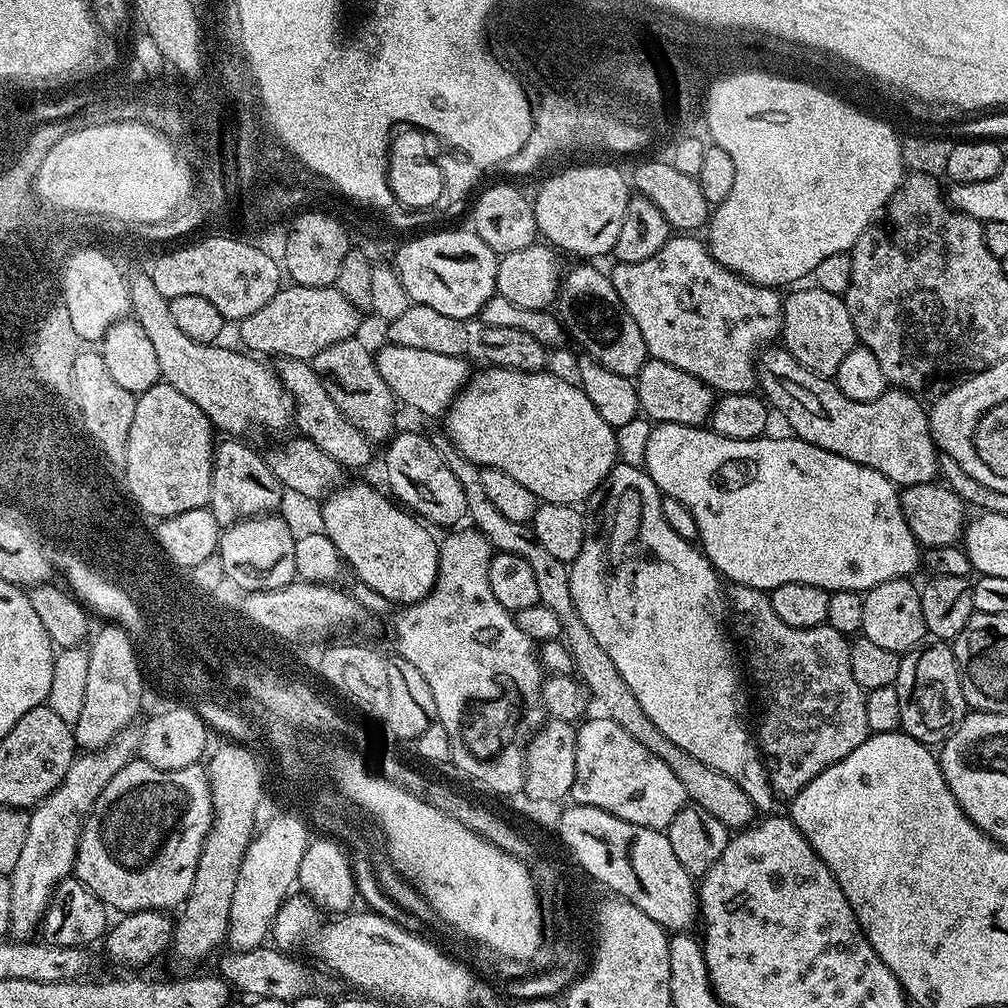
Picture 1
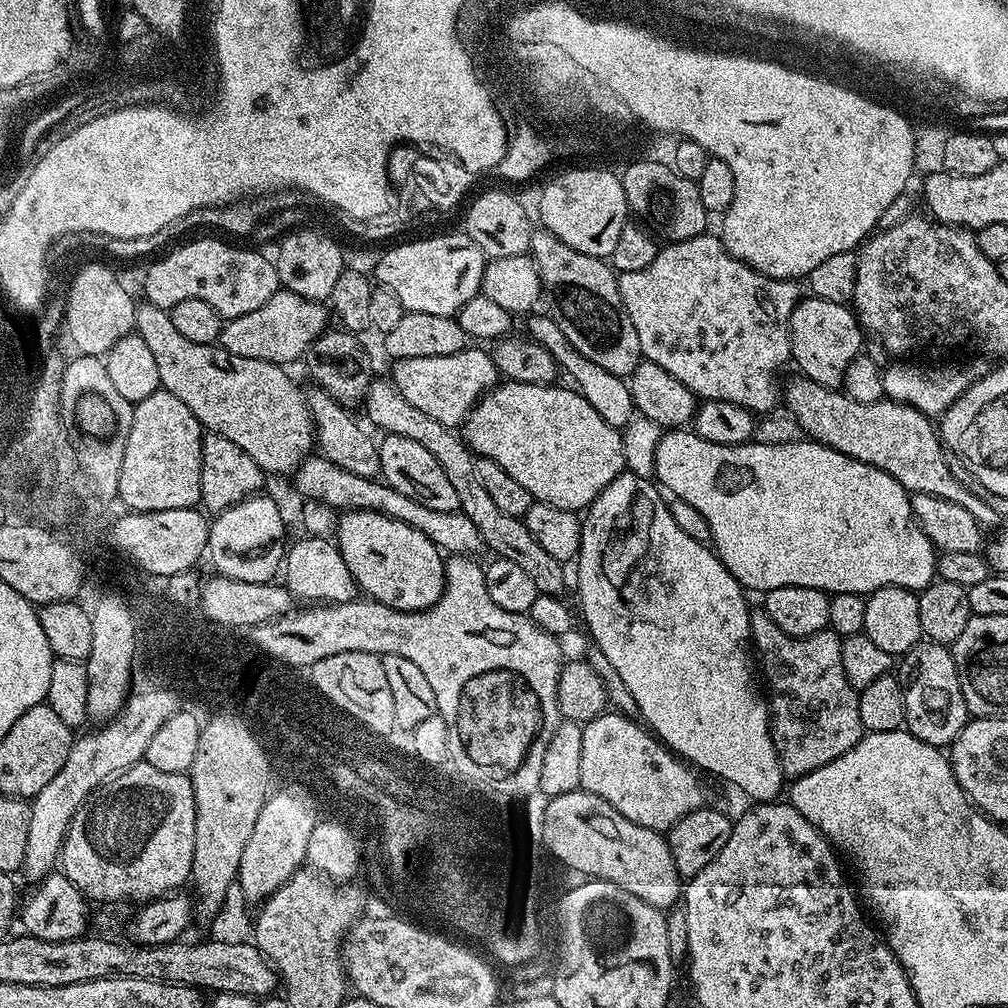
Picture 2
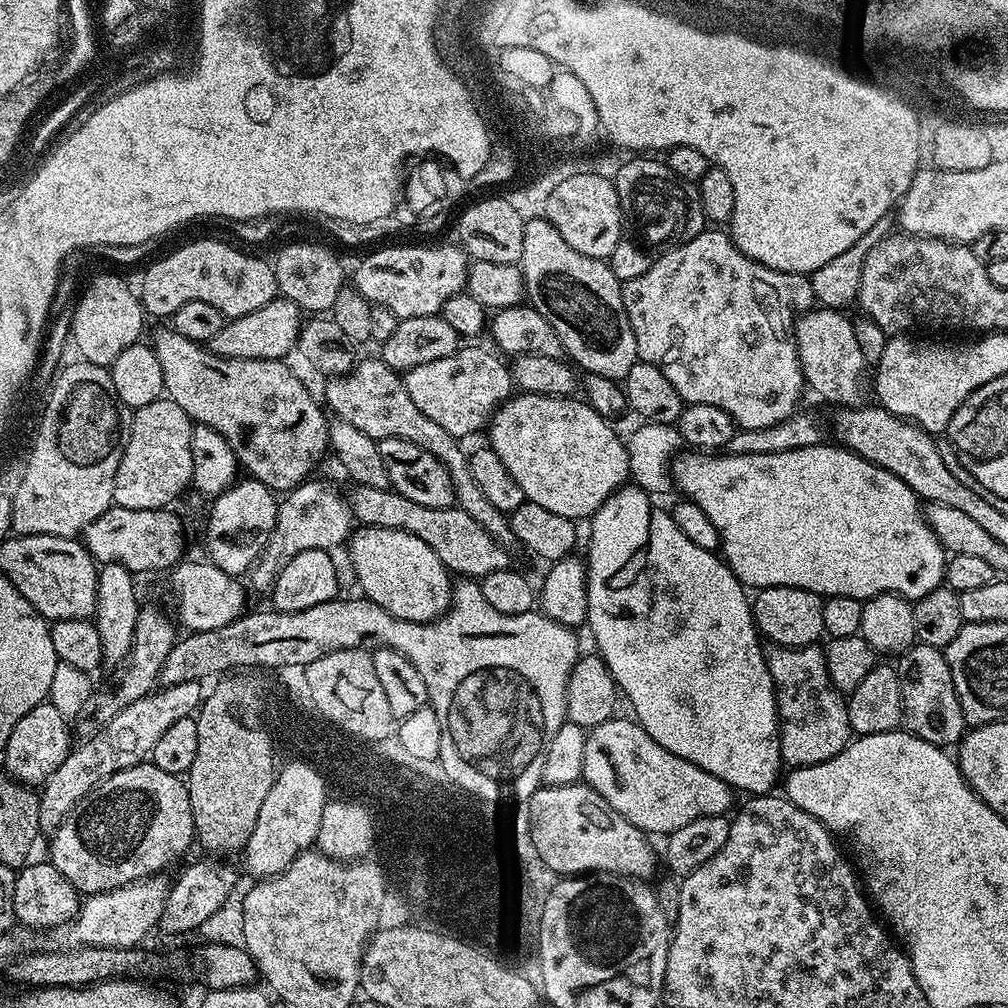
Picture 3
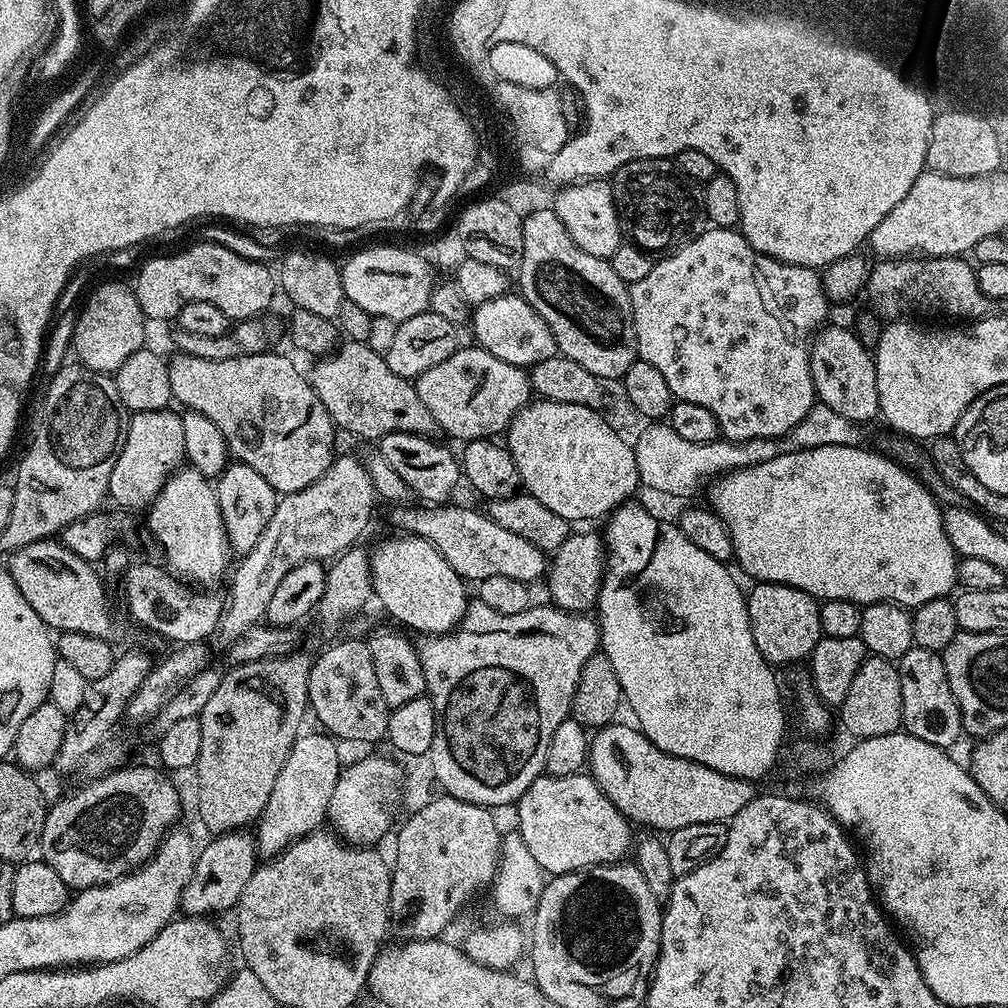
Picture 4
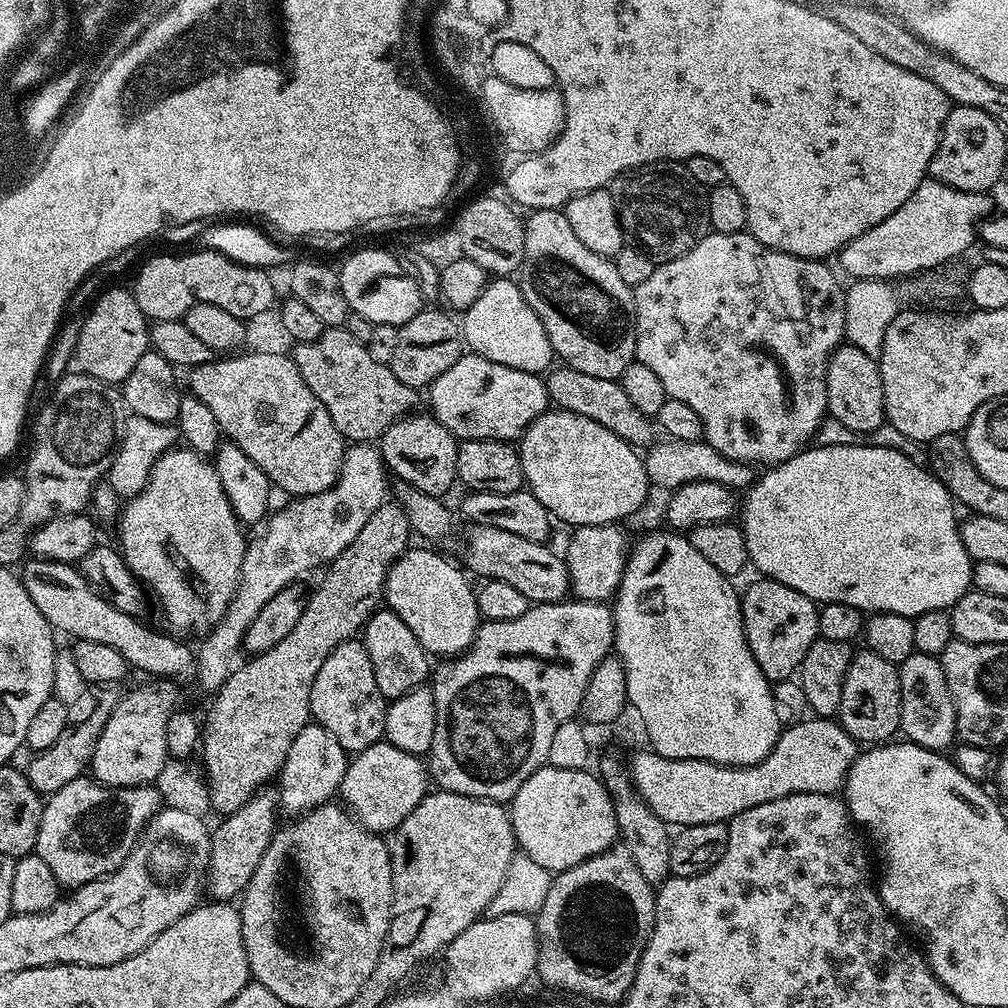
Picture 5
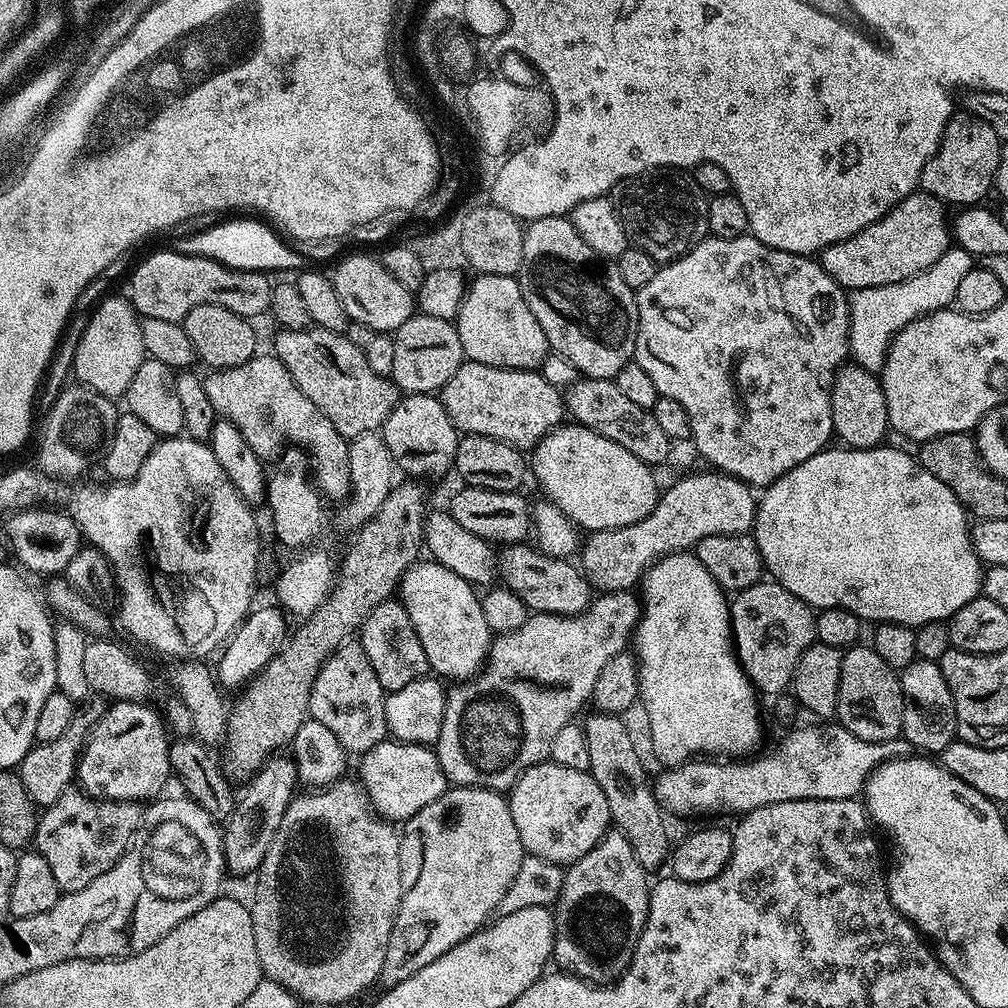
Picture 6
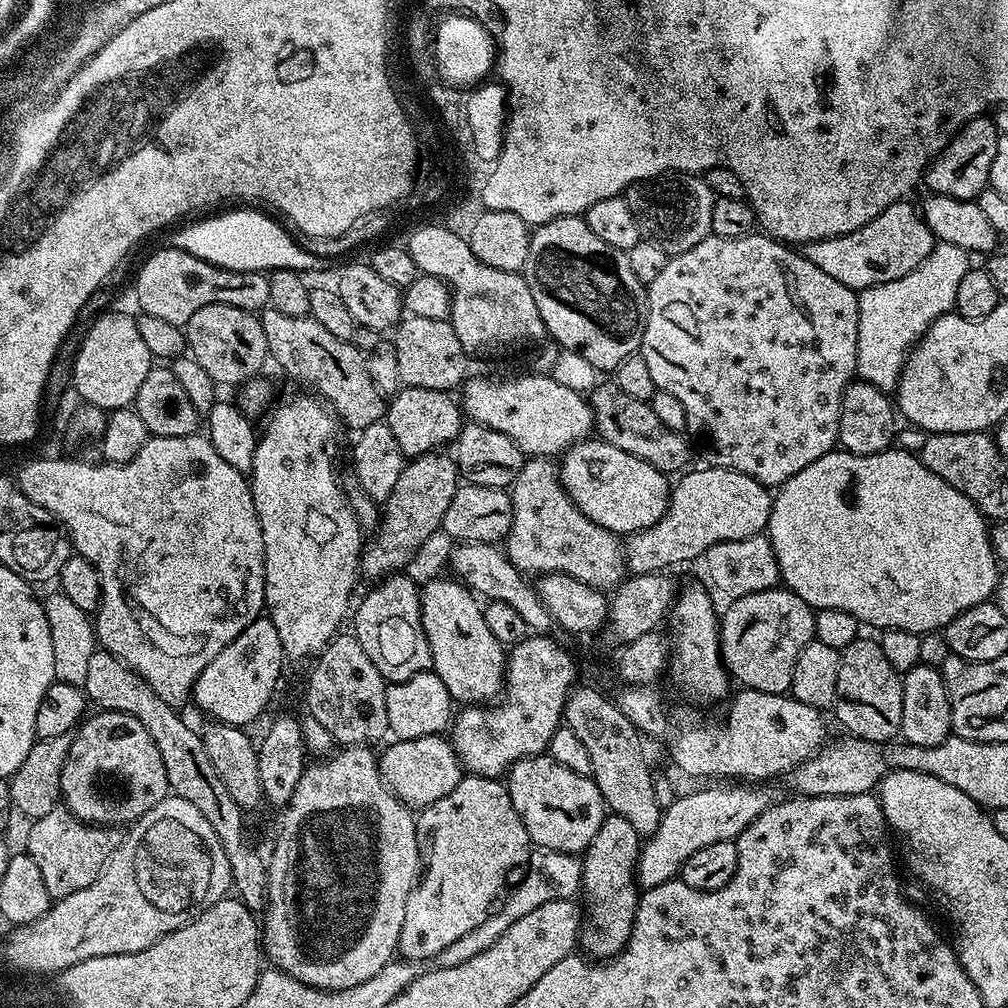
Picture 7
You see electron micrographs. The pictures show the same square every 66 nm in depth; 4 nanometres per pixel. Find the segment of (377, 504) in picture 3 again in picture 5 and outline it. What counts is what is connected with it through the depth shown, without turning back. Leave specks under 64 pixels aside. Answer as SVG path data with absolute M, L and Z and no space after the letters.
M473 524L467 530L463 563L473 577L476 575L484 580L510 582L510 586L526 594L526 598L537 606L561 603L569 595L568 566L564 563L563 555L547 548L547 543L522 538L522 534L510 534L510 530L498 530L481 524Z

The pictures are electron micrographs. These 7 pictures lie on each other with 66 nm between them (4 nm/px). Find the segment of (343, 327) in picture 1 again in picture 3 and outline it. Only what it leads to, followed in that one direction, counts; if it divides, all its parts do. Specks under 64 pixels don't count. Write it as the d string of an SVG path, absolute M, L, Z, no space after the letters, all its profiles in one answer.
M277 298L262 306L262 310L254 310L254 314L229 319L224 329L207 341L206 347L215 356L224 356L227 360L284 360L287 352L297 347L301 335L301 308L294 302Z

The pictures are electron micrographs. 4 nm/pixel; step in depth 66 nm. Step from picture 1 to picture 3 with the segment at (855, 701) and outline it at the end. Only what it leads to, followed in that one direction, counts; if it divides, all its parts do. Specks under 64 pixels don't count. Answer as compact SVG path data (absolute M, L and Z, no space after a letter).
M824 648L767 649L768 673L776 683L776 711L779 716L780 759L785 765L801 768L807 764L826 762L838 754L853 735L845 697L830 682L826 670Z

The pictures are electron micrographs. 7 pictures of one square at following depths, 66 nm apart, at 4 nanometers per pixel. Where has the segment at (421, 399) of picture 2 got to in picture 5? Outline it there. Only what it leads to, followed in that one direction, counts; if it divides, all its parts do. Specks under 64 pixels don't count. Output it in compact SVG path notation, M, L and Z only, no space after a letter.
M462 354L446 374L438 374L426 389L431 415L457 441L519 441L530 422L549 411L548 385L537 373L498 366L475 354Z

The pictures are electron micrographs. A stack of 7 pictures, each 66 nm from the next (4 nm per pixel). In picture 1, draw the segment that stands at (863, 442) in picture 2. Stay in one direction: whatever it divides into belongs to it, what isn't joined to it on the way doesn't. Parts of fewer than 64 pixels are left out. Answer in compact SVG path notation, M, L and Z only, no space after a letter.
M783 346L765 347L757 355L756 383L759 391L766 397L767 403L782 410L782 414L786 414L793 433L799 439L827 452L838 454L842 458L850 458L850 462L870 466L870 470L878 470L878 474L882 474L897 486L931 484L937 479L938 449L936 443L932 441L925 405L920 405L920 400L916 397L919 395L908 390L887 390L873 401L854 401L842 394L832 378L811 372L809 368L799 364Z

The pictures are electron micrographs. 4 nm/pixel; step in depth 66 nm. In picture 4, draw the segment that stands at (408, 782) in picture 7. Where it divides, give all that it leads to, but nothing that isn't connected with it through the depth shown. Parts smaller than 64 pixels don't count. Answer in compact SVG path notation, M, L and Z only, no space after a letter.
M373 754L349 768L341 767L328 806L326 820L331 831L352 846L379 845L379 840L393 831L392 815L396 812L395 804L401 803L404 787L403 769L388 756Z

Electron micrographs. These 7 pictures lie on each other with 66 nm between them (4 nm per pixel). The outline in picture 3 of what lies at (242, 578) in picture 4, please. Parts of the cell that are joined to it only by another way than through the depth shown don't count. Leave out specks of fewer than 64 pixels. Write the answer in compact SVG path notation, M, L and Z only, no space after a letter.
M316 479L305 480L279 501L276 522L267 533L264 551L250 572L252 584L258 591L267 593L276 583L277 574L299 551L335 550L351 537L354 531L351 503L340 497L339 490L330 481Z

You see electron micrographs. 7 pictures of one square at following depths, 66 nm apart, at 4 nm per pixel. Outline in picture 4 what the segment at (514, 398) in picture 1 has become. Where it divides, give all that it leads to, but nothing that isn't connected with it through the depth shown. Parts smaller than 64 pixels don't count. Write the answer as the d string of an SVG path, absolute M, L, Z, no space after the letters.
M536 398L521 408L520 413L508 423L506 447L512 452L514 466L518 466L523 491L538 498L546 510L554 510L554 514L570 522L607 517L621 504L629 503L635 497L632 495L636 488L641 487L635 447L629 441L627 444L600 414L597 409L585 404Z

